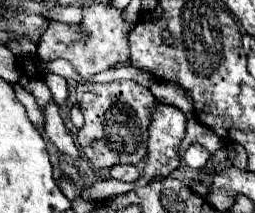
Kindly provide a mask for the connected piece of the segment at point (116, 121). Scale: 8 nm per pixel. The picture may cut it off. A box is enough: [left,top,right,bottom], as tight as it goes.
[78,83,156,169]

